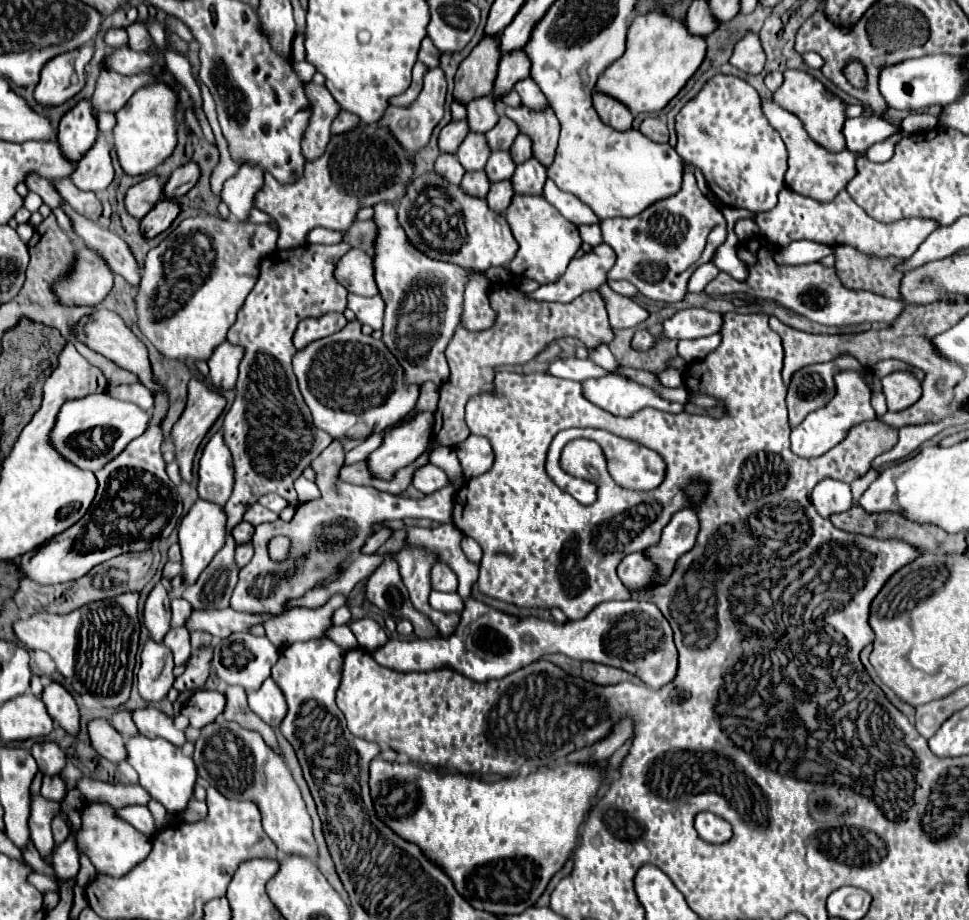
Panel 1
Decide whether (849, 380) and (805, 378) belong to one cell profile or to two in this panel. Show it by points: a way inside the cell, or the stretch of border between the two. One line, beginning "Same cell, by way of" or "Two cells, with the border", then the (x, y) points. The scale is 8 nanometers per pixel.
Two cells, with the border (822, 407), (827, 405), (835, 395), (834, 377), (842, 371), (854, 370), (863, 373), (864, 381), (869, 385), (871, 392)

